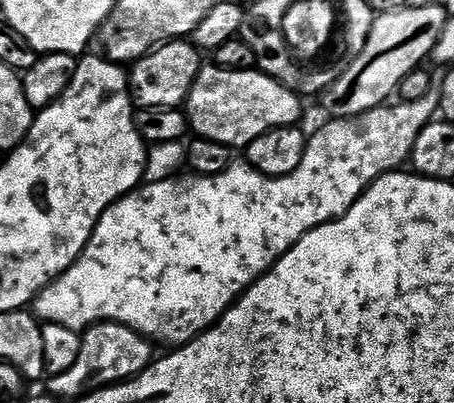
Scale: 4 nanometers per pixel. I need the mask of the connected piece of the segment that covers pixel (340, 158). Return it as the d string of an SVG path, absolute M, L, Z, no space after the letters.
M431 93L428 96L420 96L420 100L399 101L397 105L383 104L374 110L359 114L356 120L330 120L327 126L320 127L315 134L311 133L307 137L304 160L300 160L300 168L296 168L296 172L292 172L288 176L269 178L267 174L262 174L255 166L251 166L249 162L234 160L231 161L227 170L216 176L186 172L179 177L169 178L163 182L146 182L139 186L135 193L126 195L125 198L114 202L105 210L79 258L34 297L33 313L43 323L60 324L64 328L79 332L85 332L89 326L95 326L97 322L119 322L132 328L138 334L143 334L150 339L151 343L163 342L166 348L185 346L193 338L203 334L211 326L215 326L224 316L224 312L230 309L230 305L237 302L238 297L256 279L263 278L267 272L273 270L275 264L308 232L312 232L317 226L323 226L326 222L333 222L335 218L344 217L352 208L352 204L356 204L356 200L369 188L370 183L382 177L383 174L397 171L409 163L410 153L416 144L416 136L420 136L420 132L438 114L438 100Z

